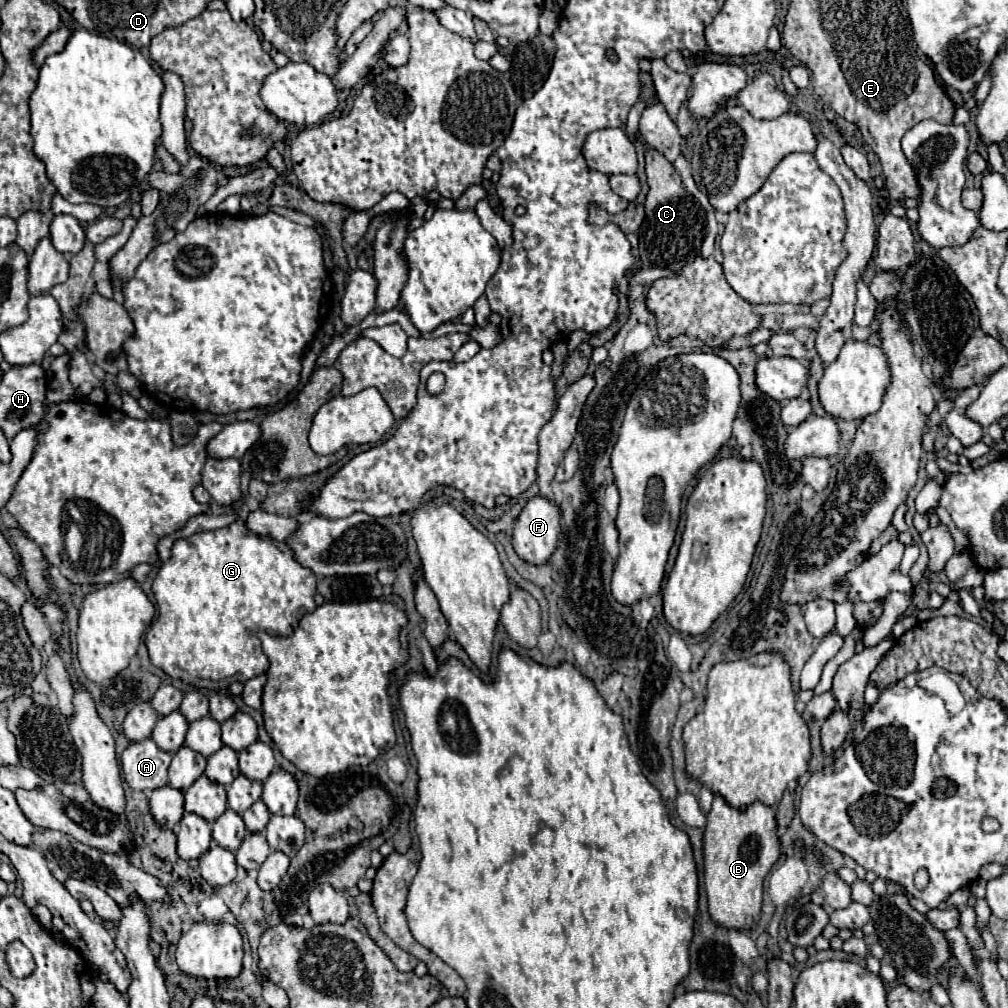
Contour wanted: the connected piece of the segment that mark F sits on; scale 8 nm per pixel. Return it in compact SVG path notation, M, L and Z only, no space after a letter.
M535 495L527 501L513 529L513 549L529 565L549 561L561 533L561 509L549 499Z

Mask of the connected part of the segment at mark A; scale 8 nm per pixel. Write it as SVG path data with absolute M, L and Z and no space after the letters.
M153 739L131 743L121 755L125 781L135 791L153 791L167 785L171 753L157 747Z

